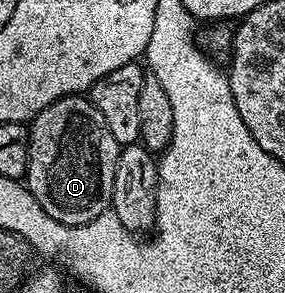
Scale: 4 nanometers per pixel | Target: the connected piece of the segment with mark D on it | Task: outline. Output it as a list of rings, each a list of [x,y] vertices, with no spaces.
[[[83,94],[64,95],[46,109],[42,109],[30,121],[28,132],[28,191],[42,205],[42,209],[54,221],[67,227],[81,227],[83,223],[94,221],[101,213],[109,210],[114,189],[114,169],[120,156],[121,144],[114,141],[114,133],[106,125],[106,120],[98,109]]]

